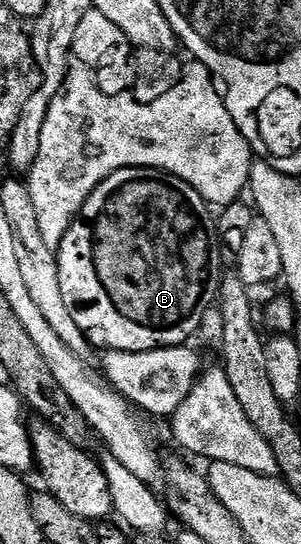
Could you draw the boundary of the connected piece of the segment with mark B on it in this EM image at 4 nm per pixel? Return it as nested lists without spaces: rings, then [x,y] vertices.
[[[120,169],[106,177],[98,185],[97,190],[85,201],[72,227],[67,231],[63,243],[55,251],[57,266],[59,267],[59,288],[63,291],[63,303],[67,303],[67,311],[71,311],[71,319],[79,323],[83,335],[90,345],[101,351],[114,349],[115,351],[151,351],[152,349],[166,349],[172,345],[184,345],[189,336],[201,325],[205,312],[214,308],[219,297],[219,286],[223,276],[223,268],[217,261],[213,261],[213,232],[218,232],[219,225],[215,220],[214,210],[209,202],[204,201],[183,179],[171,177],[161,172],[160,169]]]

